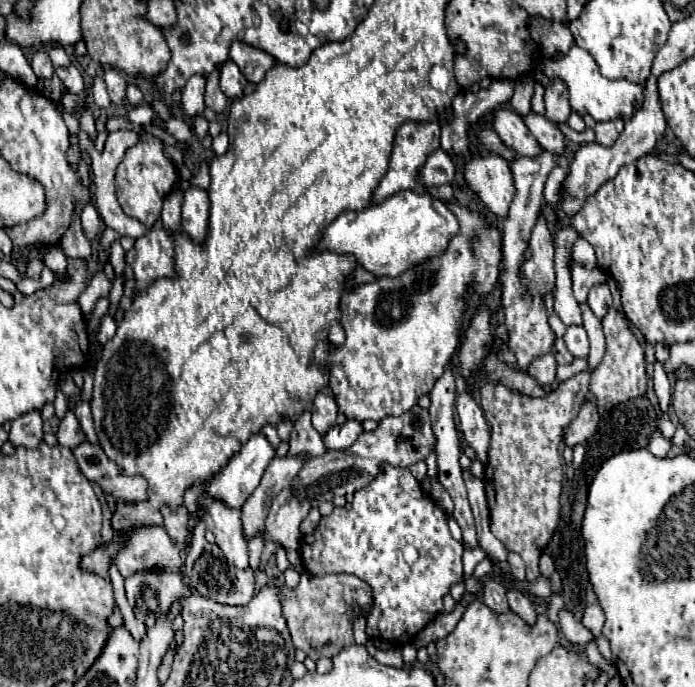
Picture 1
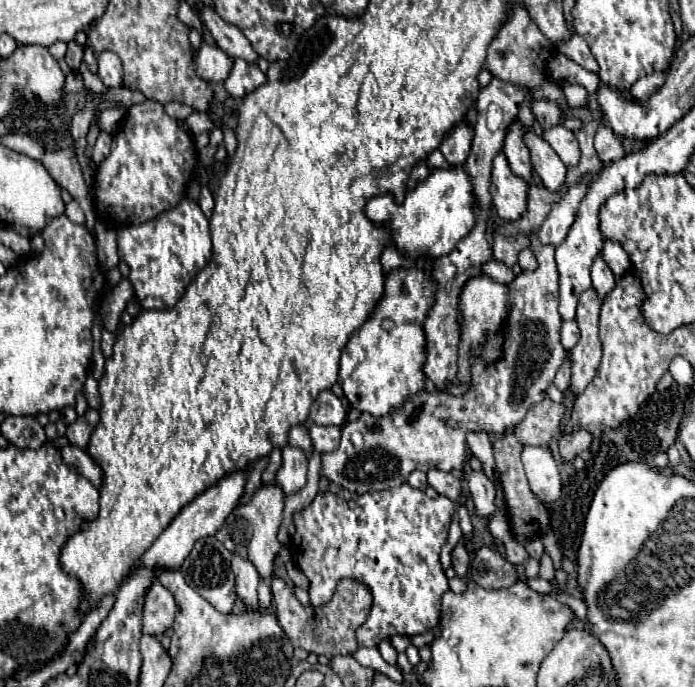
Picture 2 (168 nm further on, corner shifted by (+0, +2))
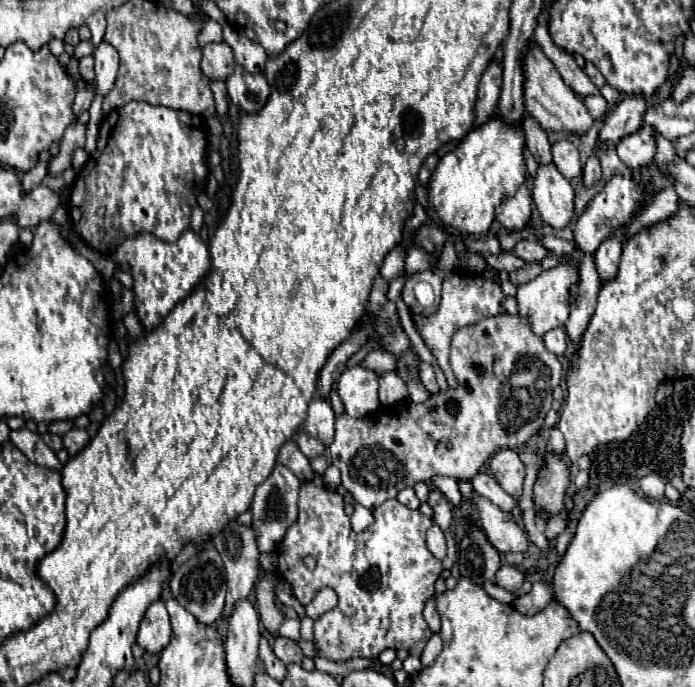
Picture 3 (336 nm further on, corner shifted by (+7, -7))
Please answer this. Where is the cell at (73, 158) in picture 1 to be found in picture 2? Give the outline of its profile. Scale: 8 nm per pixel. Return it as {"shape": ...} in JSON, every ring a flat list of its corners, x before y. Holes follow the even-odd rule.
{"shape":[[73,40,67,44,67,56,65,56,65,62,67,66,71,66,71,70,79,70,81,62,83,62,83,46,75,44]]}

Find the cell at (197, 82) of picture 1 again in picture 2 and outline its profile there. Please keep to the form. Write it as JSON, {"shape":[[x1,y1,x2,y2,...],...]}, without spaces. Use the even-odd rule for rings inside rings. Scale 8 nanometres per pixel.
{"shape":[[203,44,197,54,195,72,205,82,221,82,227,78,231,64,233,64,233,60,221,48]]}

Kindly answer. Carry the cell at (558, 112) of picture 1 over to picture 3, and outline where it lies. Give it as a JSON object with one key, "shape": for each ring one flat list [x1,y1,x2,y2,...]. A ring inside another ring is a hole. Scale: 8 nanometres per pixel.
{"shape":[[526,117,524,119,524,133,526,133,526,143,528,149,532,153,532,157,544,165,544,163,552,163,552,153,550,153,550,143,546,139,544,129,538,125,538,121,534,117]]}

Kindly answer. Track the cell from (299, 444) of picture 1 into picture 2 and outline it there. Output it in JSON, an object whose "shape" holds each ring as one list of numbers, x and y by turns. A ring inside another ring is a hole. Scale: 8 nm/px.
{"shape":[[289,444,283,448,283,462,281,462,281,468,277,470,275,482,283,488,285,494,295,494,305,486,307,464,309,464,309,458,305,450,299,450]]}

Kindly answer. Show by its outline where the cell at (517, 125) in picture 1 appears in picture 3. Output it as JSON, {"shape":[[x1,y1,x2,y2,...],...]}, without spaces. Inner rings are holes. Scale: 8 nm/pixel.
{"shape":[[552,163,538,167,532,197,542,221,554,229,564,229,574,217,572,183,564,179]]}

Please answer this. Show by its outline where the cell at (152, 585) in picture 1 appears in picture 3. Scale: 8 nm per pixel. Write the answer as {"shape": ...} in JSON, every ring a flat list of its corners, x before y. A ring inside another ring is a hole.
{"shape":[[154,601,146,609,144,619,140,621,138,645,154,655,160,653,170,643,170,635,172,635,172,627,170,627,168,611,162,601]]}

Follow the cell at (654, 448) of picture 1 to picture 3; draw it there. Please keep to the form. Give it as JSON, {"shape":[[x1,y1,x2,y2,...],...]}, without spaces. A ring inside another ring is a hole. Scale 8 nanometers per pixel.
{"shape":[[648,475,640,479,640,491,644,497,652,501,662,501,664,499,664,481,658,475]]}

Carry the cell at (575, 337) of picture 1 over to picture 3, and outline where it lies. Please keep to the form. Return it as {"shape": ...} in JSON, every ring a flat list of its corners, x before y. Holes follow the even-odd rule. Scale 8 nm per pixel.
{"shape":[[562,327,548,331,542,339,544,339,544,345,548,347,548,351,552,351,554,355,564,355,568,345,566,345,566,331]]}

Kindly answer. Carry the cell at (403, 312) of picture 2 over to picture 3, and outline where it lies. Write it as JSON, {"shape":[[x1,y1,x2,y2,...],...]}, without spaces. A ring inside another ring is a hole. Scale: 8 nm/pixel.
{"shape":[[360,365,346,369,338,379,338,395,350,417,368,417,378,407,378,375]]}

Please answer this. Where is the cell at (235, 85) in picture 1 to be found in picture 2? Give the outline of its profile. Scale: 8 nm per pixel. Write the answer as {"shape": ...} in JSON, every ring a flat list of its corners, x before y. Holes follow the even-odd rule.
{"shape":[[235,58,231,74,225,80,225,90,235,98,243,98,257,90,265,80,265,74,257,66,251,66,245,60]]}

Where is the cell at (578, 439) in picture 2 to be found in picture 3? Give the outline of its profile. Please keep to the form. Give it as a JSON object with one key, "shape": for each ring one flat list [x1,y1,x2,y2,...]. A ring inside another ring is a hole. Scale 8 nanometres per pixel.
{"shape":[[550,457,546,467,540,469,534,483,532,501,534,509,542,509,548,517,554,517,564,507,564,493,568,487,568,467,560,457]]}

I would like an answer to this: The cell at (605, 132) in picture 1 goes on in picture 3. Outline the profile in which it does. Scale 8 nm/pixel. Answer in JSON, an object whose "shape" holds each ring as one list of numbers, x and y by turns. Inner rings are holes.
{"shape":[[592,155,592,157,588,157,588,161,586,161,586,165,584,165,584,171,582,171,582,183,584,183,586,187,592,187,596,181,600,181,600,177,602,177,600,161,598,161,596,155]]}

